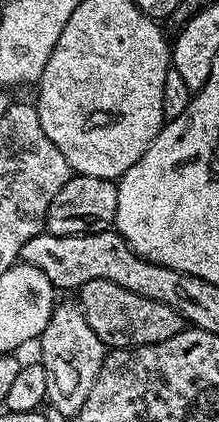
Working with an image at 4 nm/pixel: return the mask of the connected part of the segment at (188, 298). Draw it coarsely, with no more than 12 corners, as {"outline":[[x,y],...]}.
{"outline":[[114,229],[33,236],[19,262],[63,290],[109,280],[196,327],[203,281],[146,262]]}

